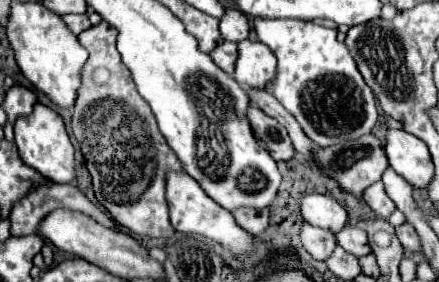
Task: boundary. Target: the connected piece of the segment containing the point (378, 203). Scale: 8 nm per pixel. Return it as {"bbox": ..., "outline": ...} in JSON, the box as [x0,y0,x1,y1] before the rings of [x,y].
{"bbox":[363,181,397,219],"outline":[[[377,181],[377,183],[371,185],[369,189],[365,189],[363,199],[365,199],[365,203],[373,209],[373,213],[377,213],[381,219],[389,219],[389,217],[393,215],[393,211],[397,209],[395,203],[387,197],[387,193],[385,193],[381,181]]]}

